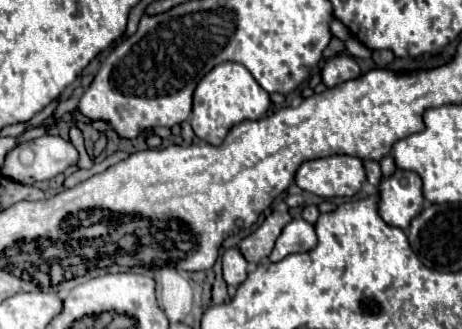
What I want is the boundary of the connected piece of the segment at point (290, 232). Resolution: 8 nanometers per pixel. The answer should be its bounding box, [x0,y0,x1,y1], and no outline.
[269,219,317,263]

